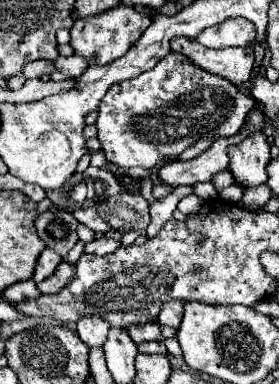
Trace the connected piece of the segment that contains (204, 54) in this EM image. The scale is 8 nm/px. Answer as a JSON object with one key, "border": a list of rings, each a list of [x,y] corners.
{"border":[[[177,37],[173,41],[173,51],[185,55],[193,65],[201,67],[207,73],[219,75],[235,85],[249,81],[251,69],[255,63],[255,55],[249,47],[233,47],[233,49],[207,49],[197,41],[189,41]]]}

